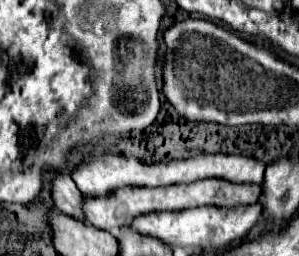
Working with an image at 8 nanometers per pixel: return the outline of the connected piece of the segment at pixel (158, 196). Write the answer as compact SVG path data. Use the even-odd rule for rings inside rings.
M196 180L192 184L170 184L168 188L120 188L120 192L112 192L112 196L100 196L92 200L92 196L84 196L84 218L108 232L116 232L118 228L130 224L138 214L154 212L154 210L184 210L196 206L238 206L238 204L254 204L260 198L260 184L232 184L228 180Z

